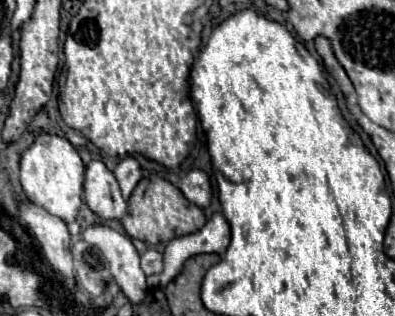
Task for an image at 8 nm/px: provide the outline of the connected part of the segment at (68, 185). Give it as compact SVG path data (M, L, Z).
M39 135L37 141L21 155L21 185L23 193L31 203L43 207L51 215L71 223L79 215L81 207L81 193L83 193L83 179L85 179L85 165L75 151L75 147L57 135Z

